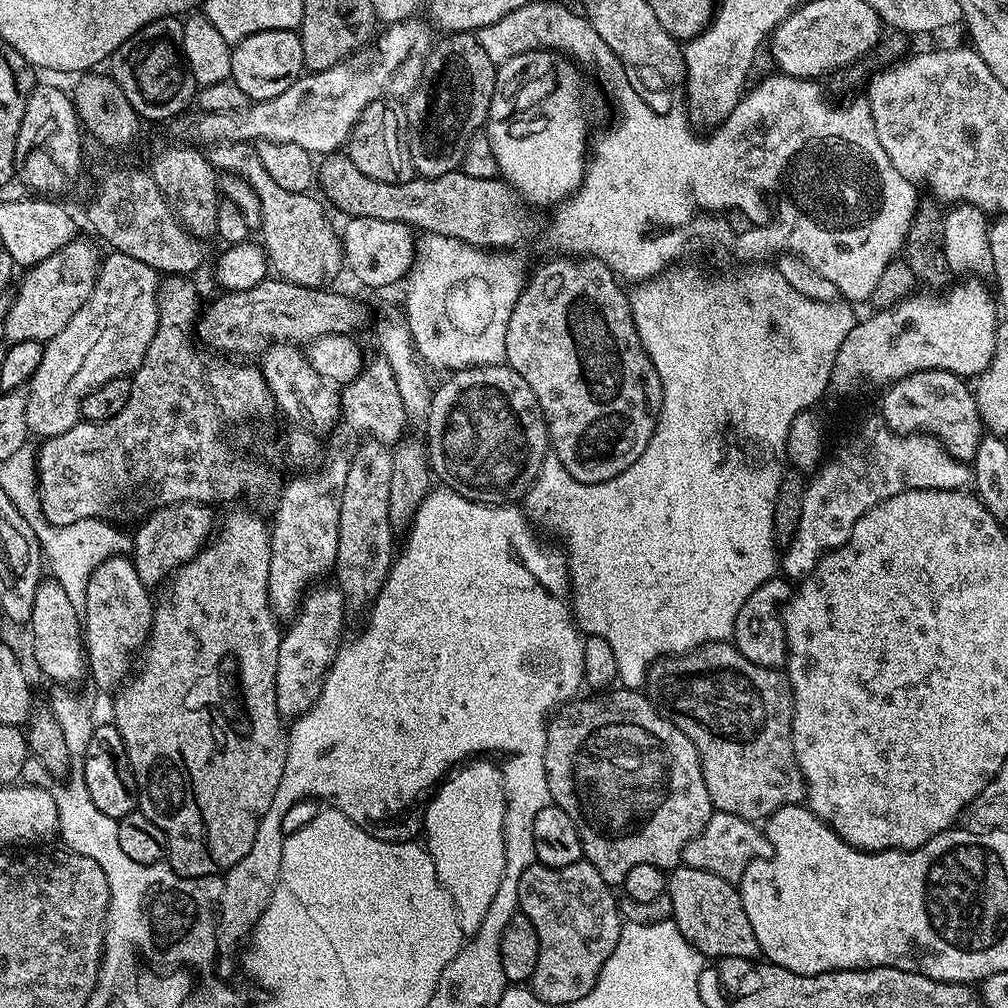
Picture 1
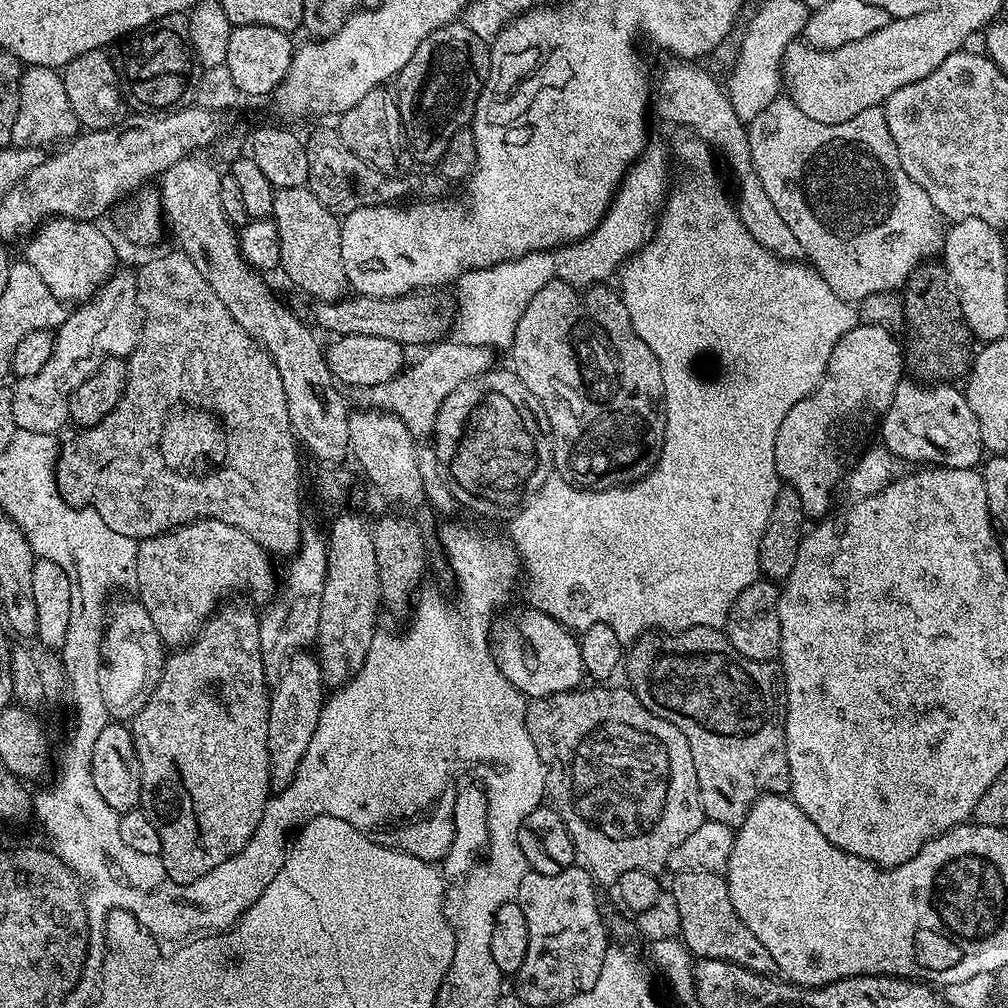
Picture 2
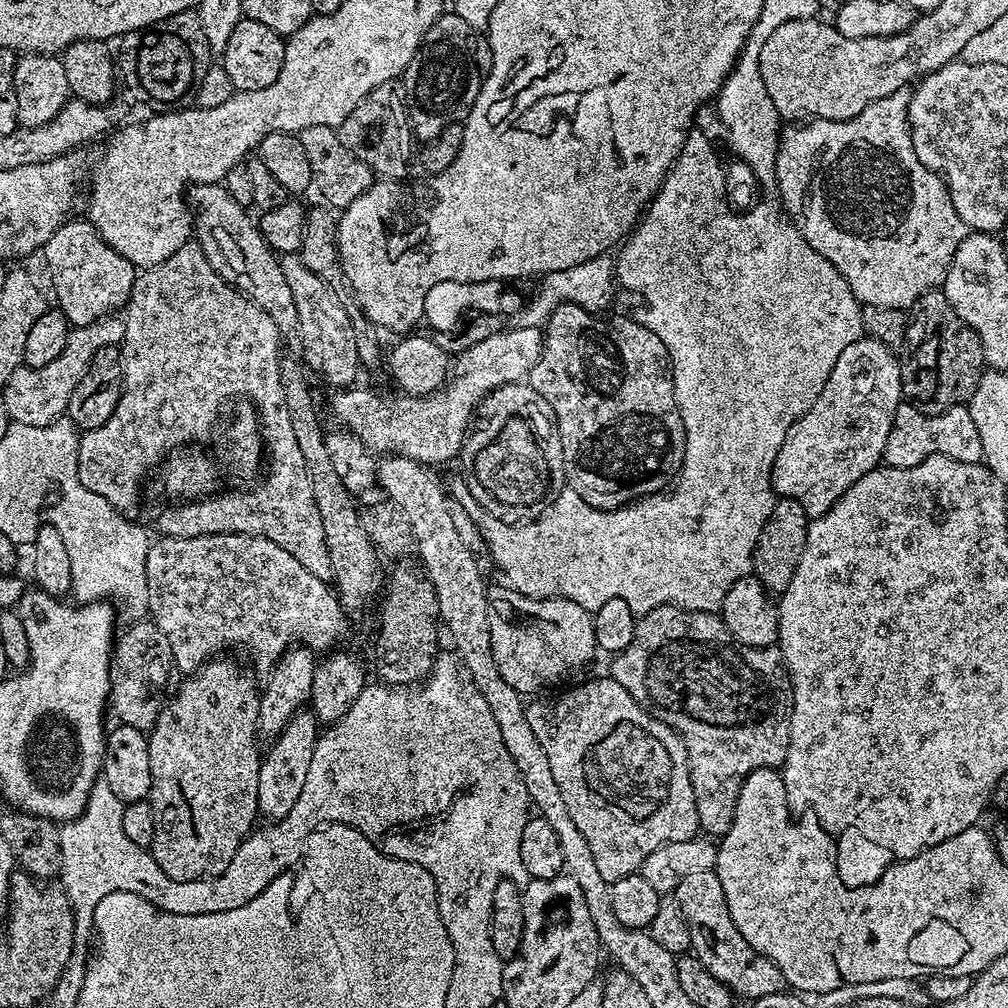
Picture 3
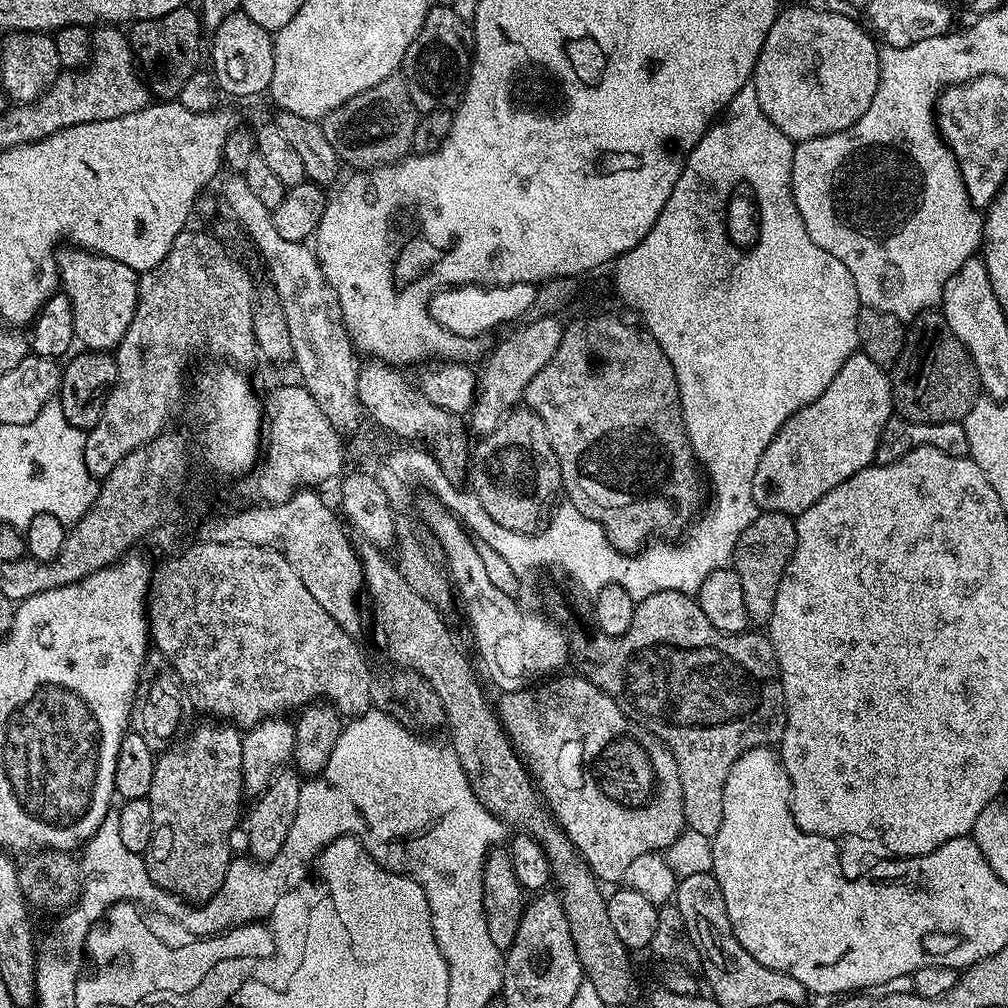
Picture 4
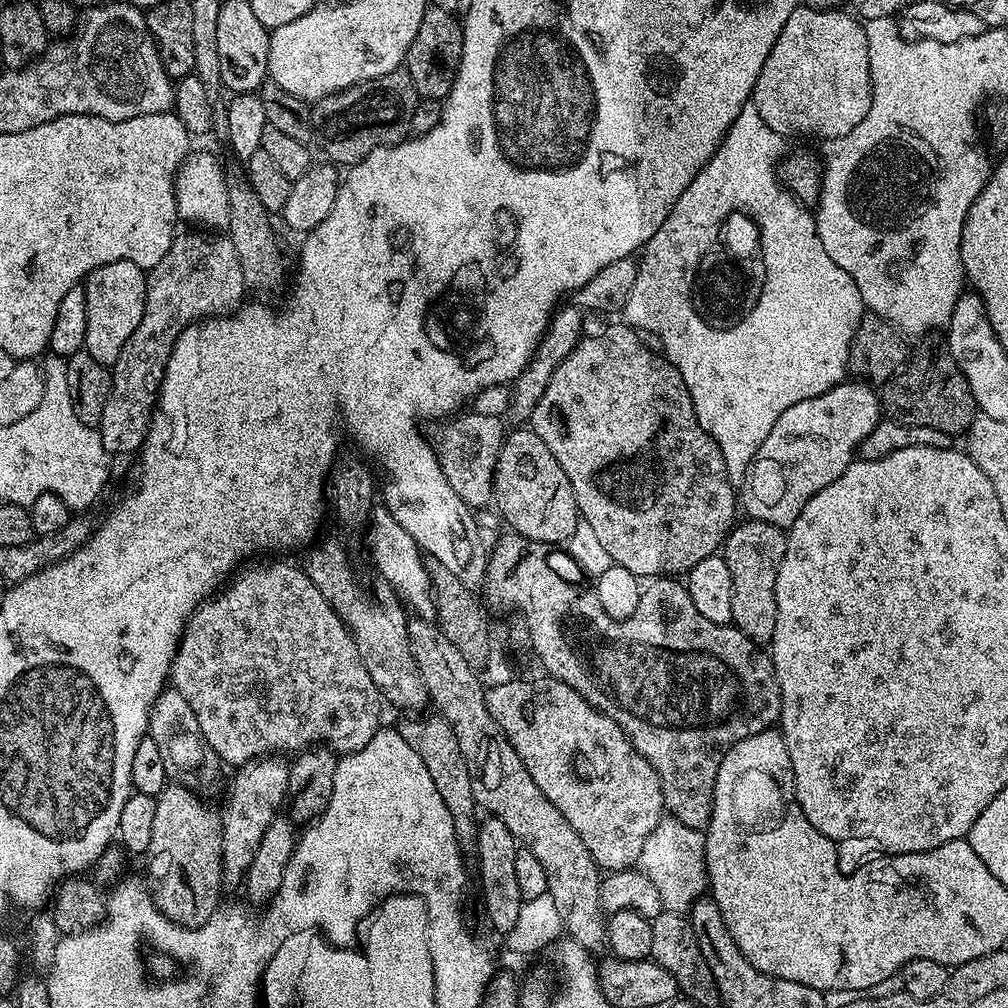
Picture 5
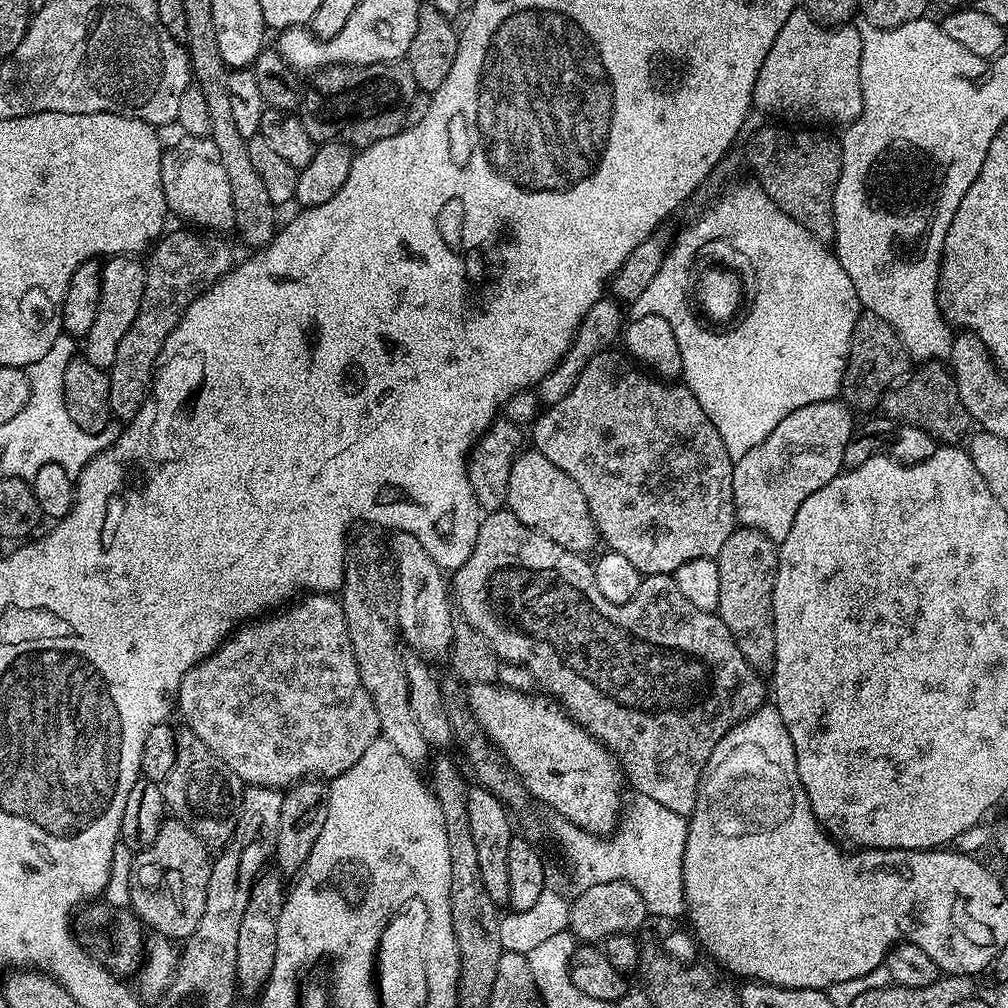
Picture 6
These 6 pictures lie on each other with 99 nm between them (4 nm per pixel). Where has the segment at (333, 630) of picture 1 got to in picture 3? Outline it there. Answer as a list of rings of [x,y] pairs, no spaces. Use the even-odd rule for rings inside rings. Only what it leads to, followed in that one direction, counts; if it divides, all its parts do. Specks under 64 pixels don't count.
[[[297,710],[286,722],[286,726],[271,741],[268,753],[263,753],[258,770],[257,813],[265,821],[275,822],[290,812],[302,785],[306,782],[306,770],[310,770],[310,758],[314,754],[318,722],[308,710]]]

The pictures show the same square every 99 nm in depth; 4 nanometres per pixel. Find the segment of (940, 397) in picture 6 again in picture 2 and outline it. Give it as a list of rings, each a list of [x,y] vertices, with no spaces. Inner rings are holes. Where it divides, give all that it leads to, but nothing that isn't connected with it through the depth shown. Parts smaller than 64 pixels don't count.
[[[929,258],[917,266],[909,274],[902,295],[906,328],[912,331],[908,344],[906,340],[907,371],[920,382],[956,382],[959,376],[967,377],[974,355],[974,337],[964,323],[956,289],[943,263]]]

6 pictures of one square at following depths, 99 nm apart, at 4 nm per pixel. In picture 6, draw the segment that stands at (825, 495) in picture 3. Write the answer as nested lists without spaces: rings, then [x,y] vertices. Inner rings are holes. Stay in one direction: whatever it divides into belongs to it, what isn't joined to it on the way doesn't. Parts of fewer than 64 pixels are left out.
[[[840,398],[814,402],[786,414],[762,443],[732,465],[737,521],[774,541],[784,540],[790,526],[794,526],[798,506],[844,468],[846,442],[850,442],[854,431],[852,419],[852,409]]]

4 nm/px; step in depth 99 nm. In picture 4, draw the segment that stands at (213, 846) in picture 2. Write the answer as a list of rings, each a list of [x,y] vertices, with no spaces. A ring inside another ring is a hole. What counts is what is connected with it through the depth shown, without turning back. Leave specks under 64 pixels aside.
[[[216,722],[208,723],[212,724],[198,725],[197,728],[189,734],[188,740],[177,739],[175,742],[169,743],[167,747],[165,747],[163,751],[156,756],[156,765],[154,766],[154,782],[150,782],[150,794],[148,797],[146,797],[150,802],[150,810],[154,814],[154,834],[152,835],[152,841],[150,842],[150,846],[148,847],[146,853],[148,873],[150,874],[152,881],[155,882],[155,884],[162,890],[166,890],[167,892],[172,893],[174,896],[179,896],[180,899],[185,902],[207,902],[213,894],[220,891],[222,882],[228,873],[228,864],[232,859],[234,859],[234,852],[232,852],[232,827],[234,827],[239,820],[241,823],[242,808],[240,812],[240,803],[242,803],[243,800],[246,800],[244,783],[242,782],[241,729],[228,722],[221,724]]]

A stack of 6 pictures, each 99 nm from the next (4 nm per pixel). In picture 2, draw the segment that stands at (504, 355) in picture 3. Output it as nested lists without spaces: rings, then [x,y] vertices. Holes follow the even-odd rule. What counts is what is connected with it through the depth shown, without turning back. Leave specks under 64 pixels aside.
[[[437,342],[427,349],[428,352],[413,368],[407,367],[395,379],[381,385],[357,387],[353,403],[364,410],[394,413],[412,432],[413,436],[423,438],[439,425],[442,402],[475,376],[481,376],[493,367],[493,349],[470,346],[455,342]]]

